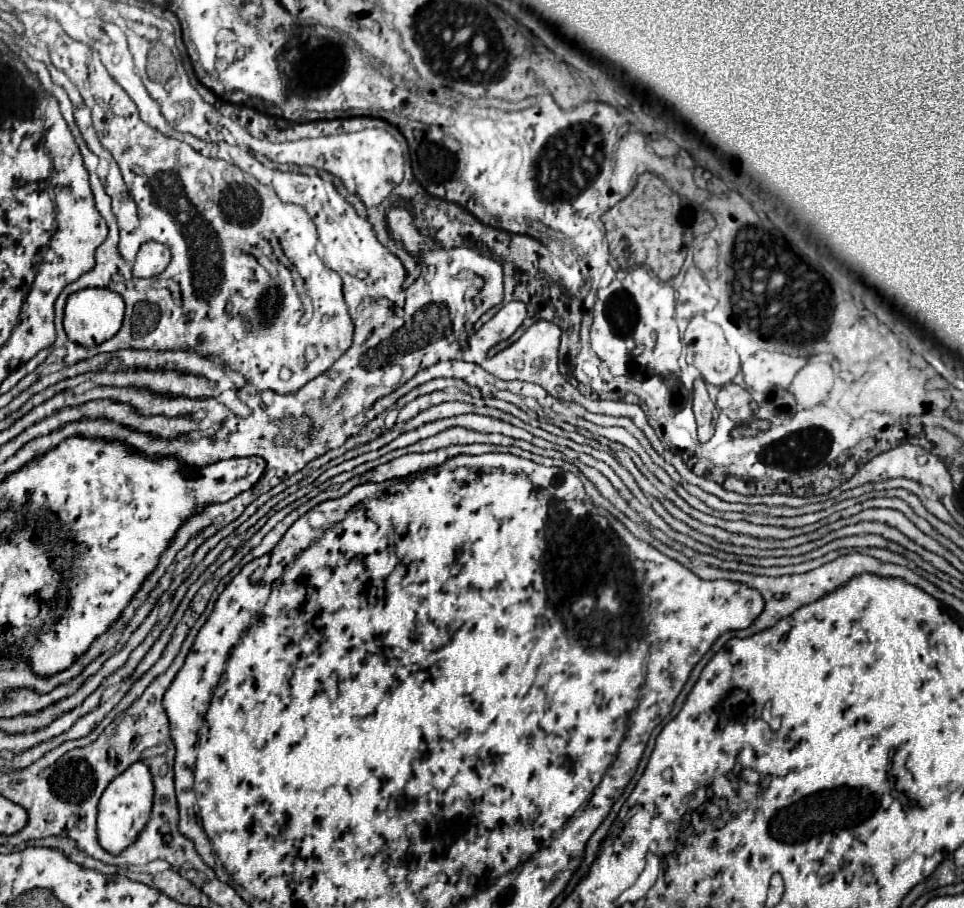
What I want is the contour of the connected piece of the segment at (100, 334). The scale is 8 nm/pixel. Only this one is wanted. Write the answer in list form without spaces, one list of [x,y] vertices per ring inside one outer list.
[[[85,288],[85,290],[73,292],[67,298],[63,326],[69,340],[81,346],[95,346],[97,342],[105,342],[105,338],[111,338],[113,334],[117,334],[117,330],[121,328],[123,312],[125,312],[125,304],[117,292],[109,288]]]

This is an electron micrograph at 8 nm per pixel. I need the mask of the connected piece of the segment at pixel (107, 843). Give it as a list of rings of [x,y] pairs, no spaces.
[[[143,762],[131,764],[125,772],[121,772],[119,776],[113,778],[113,782],[103,792],[103,796],[99,800],[99,808],[97,808],[97,838],[99,838],[99,844],[103,850],[117,856],[117,854],[125,852],[139,838],[139,834],[143,832],[143,828],[149,822],[153,795],[153,776],[147,770],[147,764],[143,764]]]

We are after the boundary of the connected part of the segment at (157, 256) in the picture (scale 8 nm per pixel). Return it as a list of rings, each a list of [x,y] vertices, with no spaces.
[[[145,242],[141,244],[135,266],[133,266],[133,276],[137,278],[151,278],[157,276],[165,270],[165,266],[171,260],[171,252],[165,244],[161,242]]]

